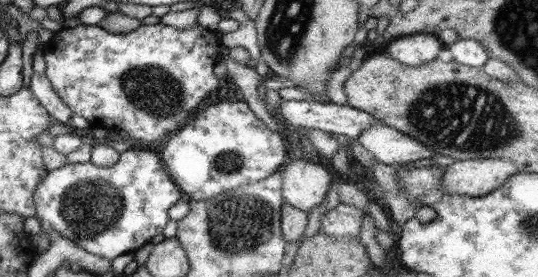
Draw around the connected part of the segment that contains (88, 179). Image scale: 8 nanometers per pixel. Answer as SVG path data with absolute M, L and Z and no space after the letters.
M139 147L123 152L119 160L107 168L95 166L88 161L67 163L65 166L48 170L47 176L35 189L33 200L36 206L35 217L44 232L58 232L87 252L112 261L121 254L135 252L143 244L156 241L170 220L169 208L185 197L173 182L161 158L151 148Z

